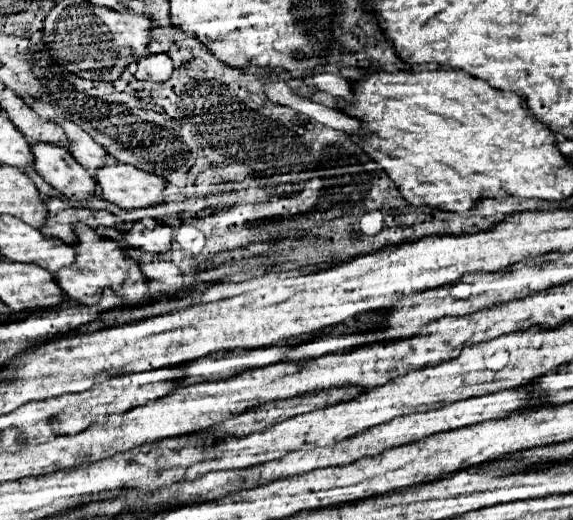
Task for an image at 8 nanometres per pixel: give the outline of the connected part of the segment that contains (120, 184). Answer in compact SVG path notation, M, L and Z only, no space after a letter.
M115 163L95 171L101 197L123 207L153 207L163 203L163 191L167 187L165 177L145 173L133 165Z

